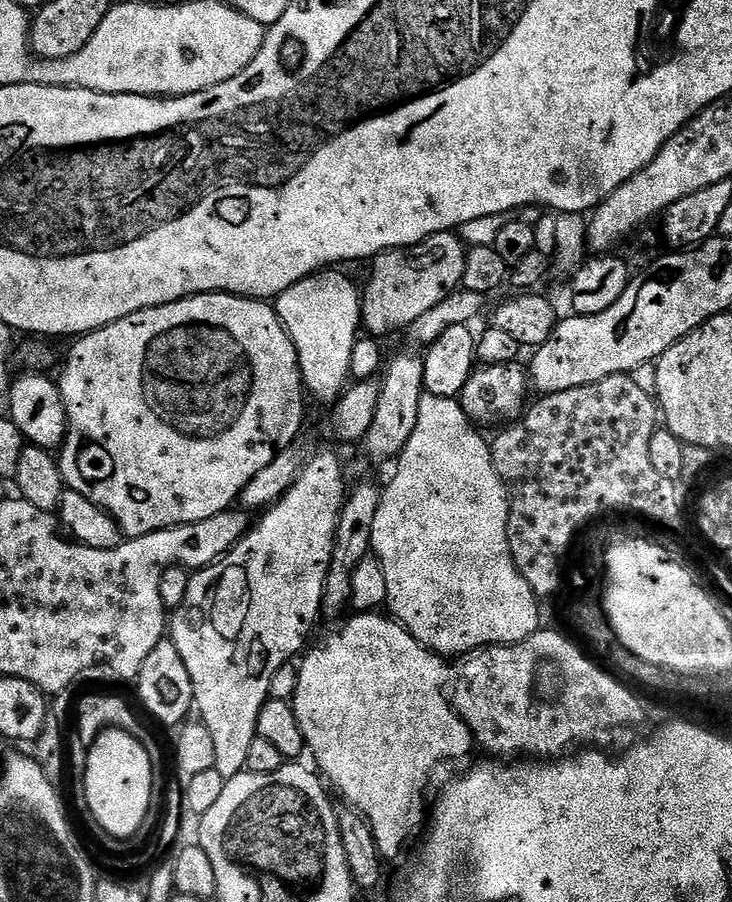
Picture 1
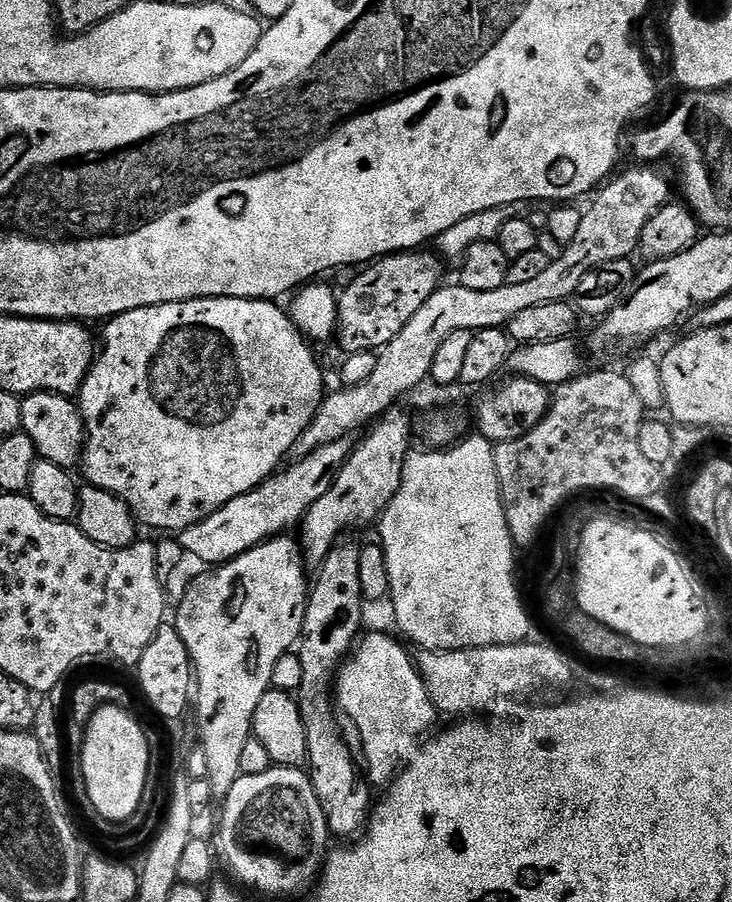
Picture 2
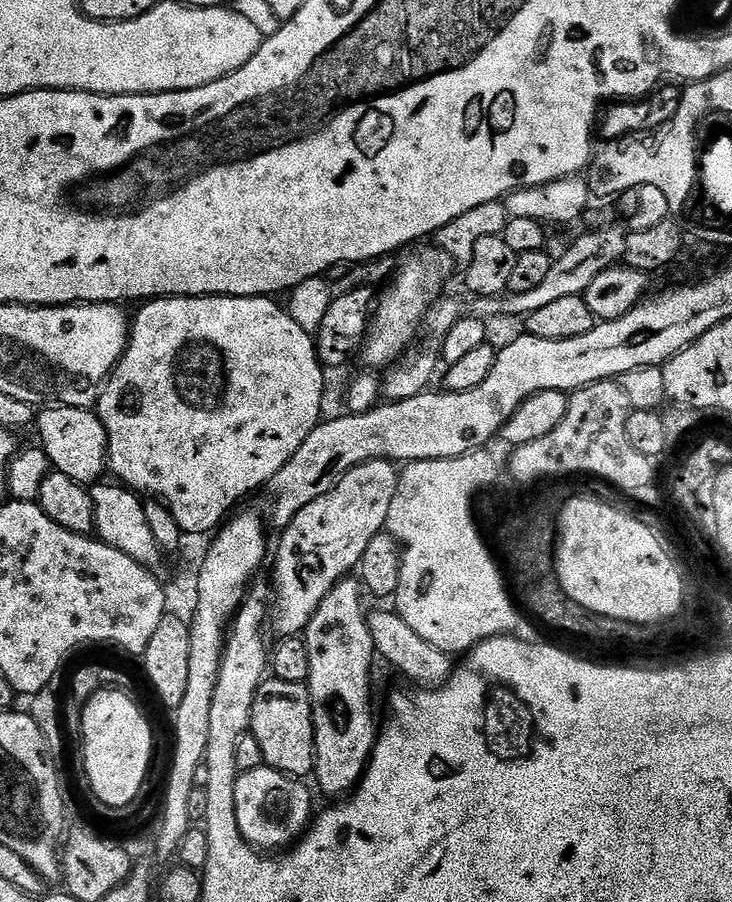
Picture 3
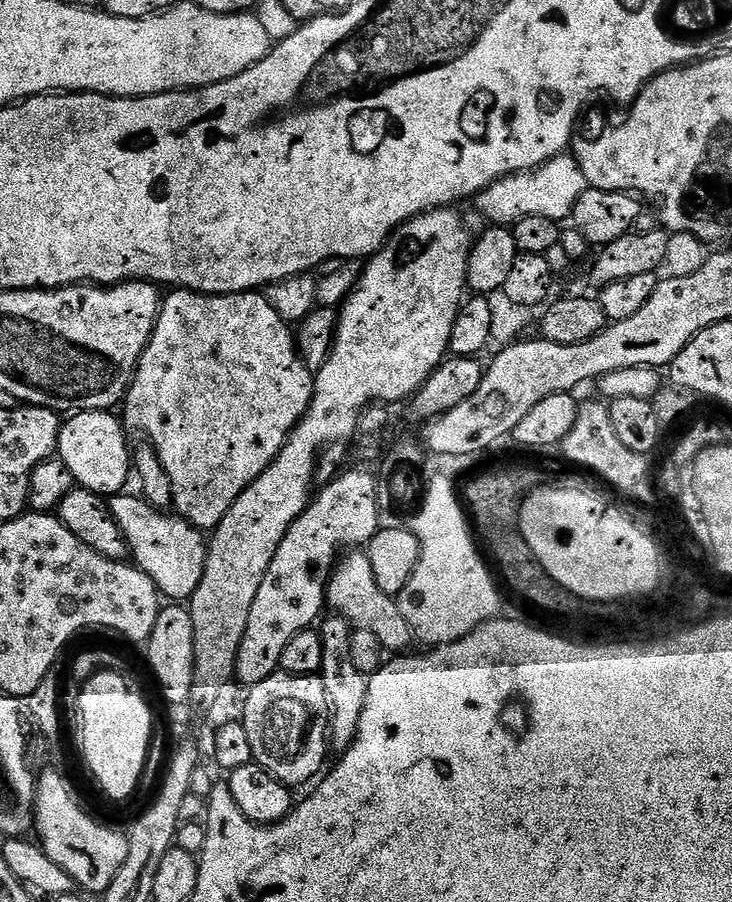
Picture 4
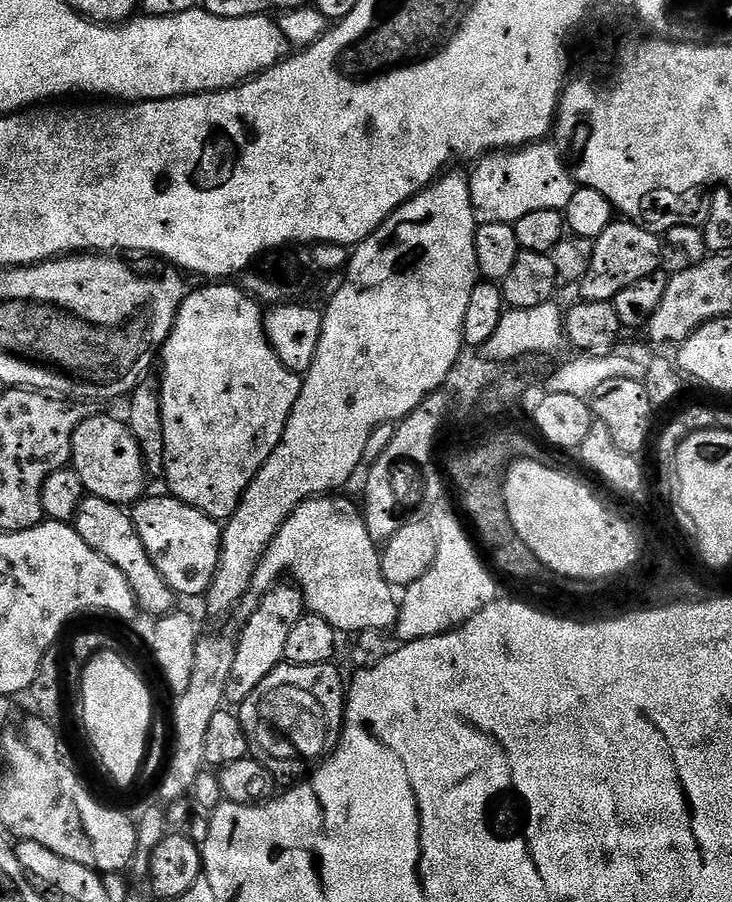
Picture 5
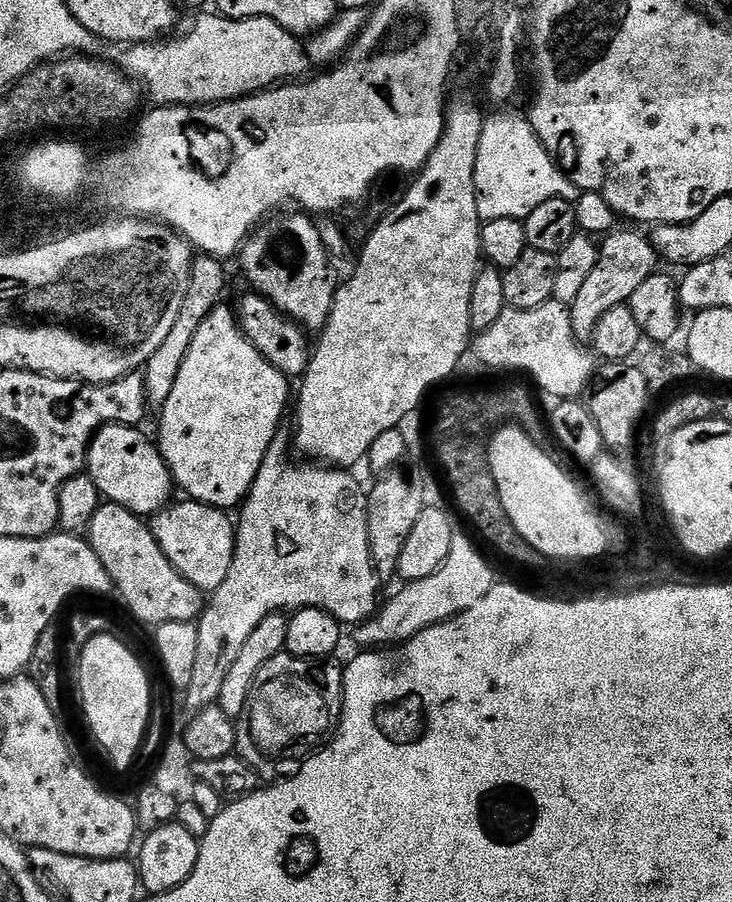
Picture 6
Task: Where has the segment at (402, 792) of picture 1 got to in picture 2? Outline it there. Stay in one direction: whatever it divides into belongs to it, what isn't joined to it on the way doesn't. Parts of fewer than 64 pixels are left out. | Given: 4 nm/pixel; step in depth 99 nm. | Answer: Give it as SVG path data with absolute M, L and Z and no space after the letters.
M372 632L366 636L345 659L334 681L334 699L339 711L352 719L360 735L367 779L373 785L387 786L396 779L402 765L412 755L421 739L419 736L423 732L431 733L437 727L438 713L416 669L413 653L408 653L395 635Z

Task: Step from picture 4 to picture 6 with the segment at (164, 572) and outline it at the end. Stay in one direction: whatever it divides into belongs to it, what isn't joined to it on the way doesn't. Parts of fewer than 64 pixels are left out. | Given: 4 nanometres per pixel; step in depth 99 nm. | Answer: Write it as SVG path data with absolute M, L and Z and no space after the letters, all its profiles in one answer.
M187 498L181 501L181 504L172 502L161 508L155 516L151 517L150 527L158 546L162 546L162 554L170 558L170 566L174 566L174 570L178 570L178 574L182 574L186 582L190 582L205 594L211 594L218 590L218 586L222 586L222 582L226 582L226 574L230 574L236 549L236 524L233 517L232 520L228 517L231 515L225 509L206 506Z

